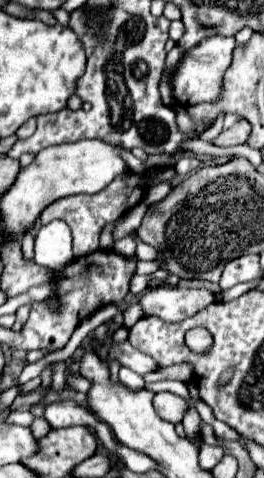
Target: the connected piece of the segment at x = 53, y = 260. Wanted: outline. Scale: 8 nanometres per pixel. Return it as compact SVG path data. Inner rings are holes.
M62 220L40 226L34 244L34 260L46 268L62 268L66 262L74 260L70 228Z

